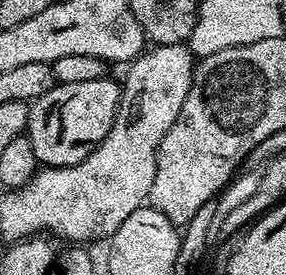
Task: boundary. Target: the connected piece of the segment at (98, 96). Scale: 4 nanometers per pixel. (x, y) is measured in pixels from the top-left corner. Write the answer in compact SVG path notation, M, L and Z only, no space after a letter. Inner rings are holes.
M107 76L93 78L93 82L69 82L61 84L56 82L49 90L49 94L41 94L41 98L30 101L29 122L26 135L29 142L33 142L33 154L37 154L40 165L48 168L64 168L80 164L100 142L109 134L119 109L121 98L121 84L118 79L111 80Z

